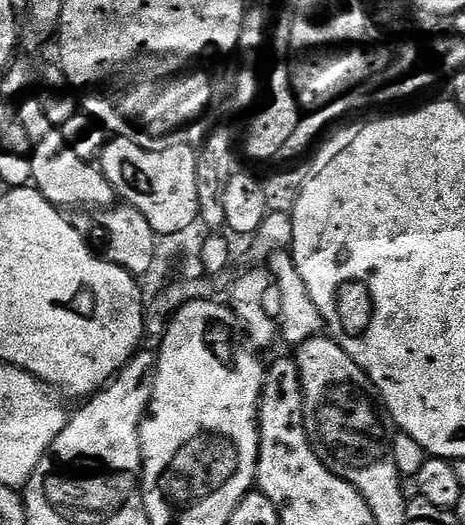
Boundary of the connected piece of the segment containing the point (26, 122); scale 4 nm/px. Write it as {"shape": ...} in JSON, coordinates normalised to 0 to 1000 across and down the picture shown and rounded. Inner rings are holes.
{"shape":[[[58,185],[43,194],[37,232],[62,253],[69,272],[67,305],[71,337],[67,349],[103,383],[129,398],[144,394],[213,394],[237,398],[249,392],[252,373],[243,352],[222,335],[219,324],[202,309],[166,299],[144,276],[133,248],[97,223],[97,208],[82,187]]]}

